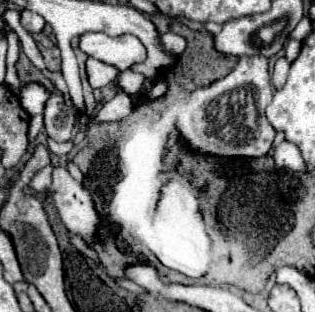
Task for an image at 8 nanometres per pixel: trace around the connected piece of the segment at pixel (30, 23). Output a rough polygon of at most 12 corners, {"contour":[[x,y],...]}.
{"contour":[[22,18],[22,26],[30,34],[40,34],[44,18]]}

